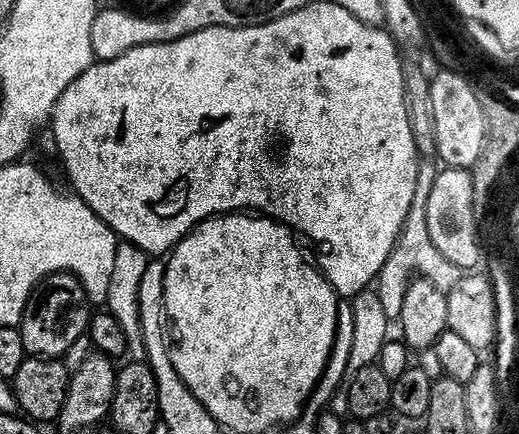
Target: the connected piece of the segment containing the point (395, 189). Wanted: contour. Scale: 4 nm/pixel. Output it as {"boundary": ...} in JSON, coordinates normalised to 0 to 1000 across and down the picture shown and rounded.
{"boundary":[[[632,5],[626,18],[607,18],[595,14],[574,23],[557,37],[536,41],[518,55],[499,55],[487,65],[399,65],[387,74],[366,78],[349,92],[337,92],[326,101],[291,101],[289,106],[274,106],[250,115],[243,124],[235,124],[235,134],[225,138],[202,138],[198,143],[179,145],[175,157],[168,157],[150,177],[139,196],[119,217],[119,226],[112,226],[108,251],[100,256],[96,270],[96,297],[100,295],[100,323],[108,329],[108,341],[116,348],[116,369],[123,376],[123,387],[131,394],[131,415],[139,422],[137,440],[145,445],[152,459],[173,484],[181,484],[187,498],[206,525],[214,525],[233,555],[245,558],[283,581],[287,592],[308,594],[318,585],[329,583],[331,574],[362,541],[370,528],[380,525],[391,507],[407,507],[410,498],[437,493],[441,488],[470,488],[476,484],[486,493],[507,493],[522,505],[536,507],[543,516],[555,518],[565,537],[588,544],[601,560],[601,571],[609,578],[607,615],[630,641],[634,659],[647,671],[649,684],[684,687],[694,673],[715,666],[719,657],[732,643],[732,624],[744,613],[746,597],[751,594],[755,574],[765,567],[767,546],[775,535],[775,518],[786,507],[790,491],[796,486],[796,470],[803,461],[802,438],[809,422],[811,371],[805,366],[805,353],[800,327],[800,309],[794,304],[794,274],[788,267],[788,235],[782,228],[780,182],[782,166],[771,150],[775,120],[767,113],[765,101],[748,81],[738,62],[715,65],[709,55],[699,55],[690,41],[682,41],[682,32],[669,28],[659,14],[651,14],[644,5]]]}

